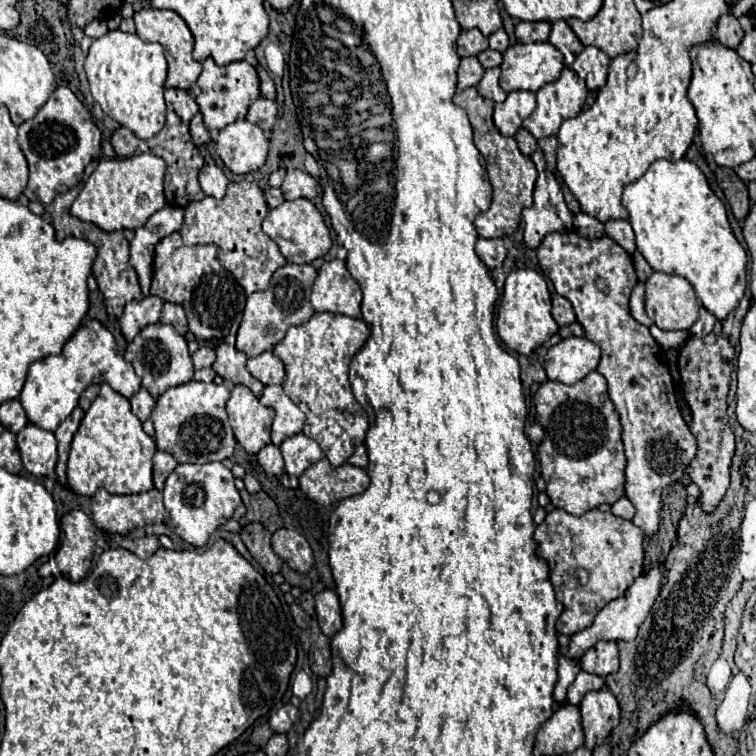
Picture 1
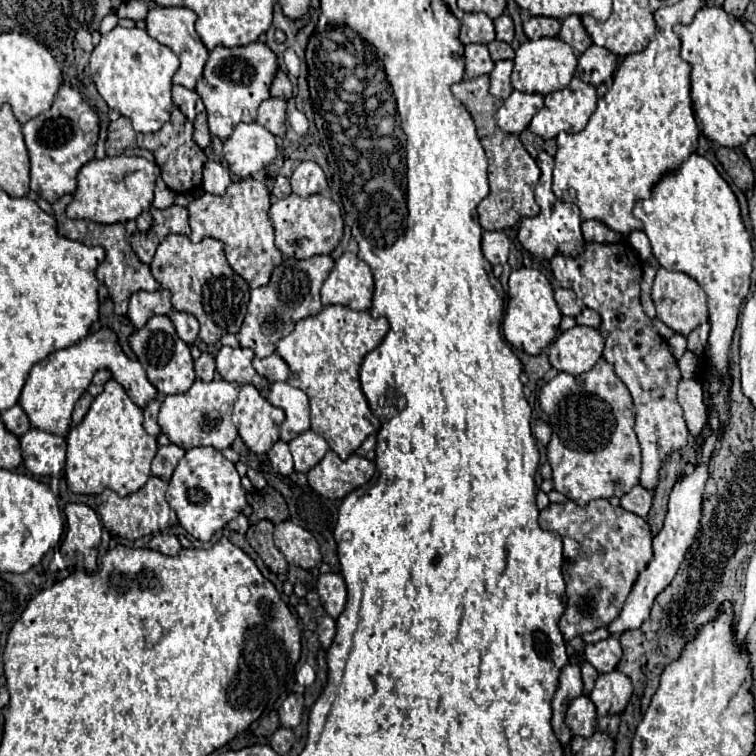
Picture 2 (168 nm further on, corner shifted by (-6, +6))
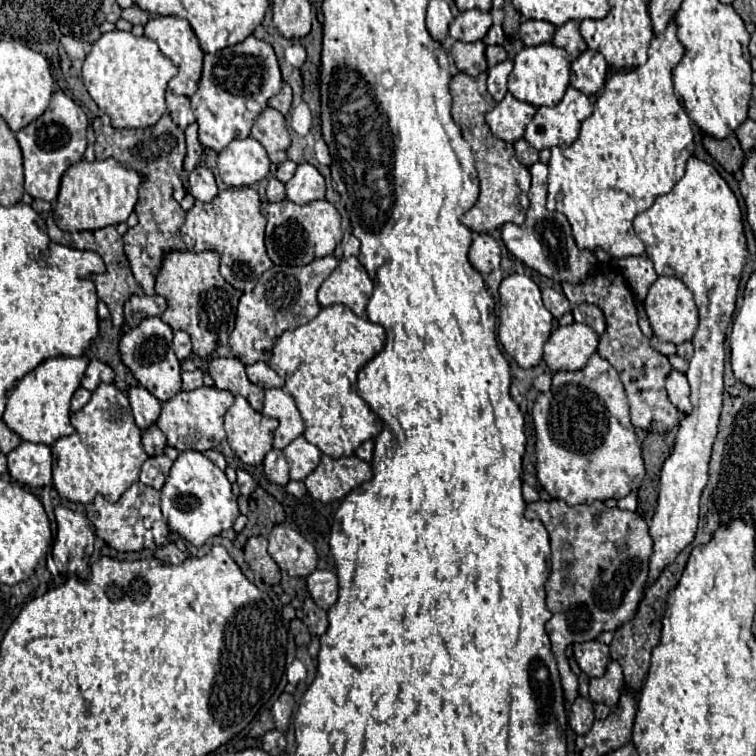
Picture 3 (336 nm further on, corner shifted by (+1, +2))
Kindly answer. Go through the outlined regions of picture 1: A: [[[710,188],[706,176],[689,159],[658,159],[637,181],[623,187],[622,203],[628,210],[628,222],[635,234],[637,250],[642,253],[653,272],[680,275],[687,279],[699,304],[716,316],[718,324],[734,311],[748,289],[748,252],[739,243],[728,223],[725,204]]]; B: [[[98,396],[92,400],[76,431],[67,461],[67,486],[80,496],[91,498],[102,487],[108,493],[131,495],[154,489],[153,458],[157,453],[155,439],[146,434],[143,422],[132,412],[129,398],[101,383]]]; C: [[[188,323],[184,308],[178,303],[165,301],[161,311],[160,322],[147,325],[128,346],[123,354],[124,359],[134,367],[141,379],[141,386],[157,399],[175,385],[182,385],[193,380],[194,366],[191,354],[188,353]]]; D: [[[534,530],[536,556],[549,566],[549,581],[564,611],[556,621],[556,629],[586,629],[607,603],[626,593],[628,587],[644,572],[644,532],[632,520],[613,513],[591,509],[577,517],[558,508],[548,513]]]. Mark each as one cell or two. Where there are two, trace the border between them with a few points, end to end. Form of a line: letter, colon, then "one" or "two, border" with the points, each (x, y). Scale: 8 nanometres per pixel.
A: one
B: one
C: two, border (158, 322), (170, 323), (182, 334), (186, 335)
D: one

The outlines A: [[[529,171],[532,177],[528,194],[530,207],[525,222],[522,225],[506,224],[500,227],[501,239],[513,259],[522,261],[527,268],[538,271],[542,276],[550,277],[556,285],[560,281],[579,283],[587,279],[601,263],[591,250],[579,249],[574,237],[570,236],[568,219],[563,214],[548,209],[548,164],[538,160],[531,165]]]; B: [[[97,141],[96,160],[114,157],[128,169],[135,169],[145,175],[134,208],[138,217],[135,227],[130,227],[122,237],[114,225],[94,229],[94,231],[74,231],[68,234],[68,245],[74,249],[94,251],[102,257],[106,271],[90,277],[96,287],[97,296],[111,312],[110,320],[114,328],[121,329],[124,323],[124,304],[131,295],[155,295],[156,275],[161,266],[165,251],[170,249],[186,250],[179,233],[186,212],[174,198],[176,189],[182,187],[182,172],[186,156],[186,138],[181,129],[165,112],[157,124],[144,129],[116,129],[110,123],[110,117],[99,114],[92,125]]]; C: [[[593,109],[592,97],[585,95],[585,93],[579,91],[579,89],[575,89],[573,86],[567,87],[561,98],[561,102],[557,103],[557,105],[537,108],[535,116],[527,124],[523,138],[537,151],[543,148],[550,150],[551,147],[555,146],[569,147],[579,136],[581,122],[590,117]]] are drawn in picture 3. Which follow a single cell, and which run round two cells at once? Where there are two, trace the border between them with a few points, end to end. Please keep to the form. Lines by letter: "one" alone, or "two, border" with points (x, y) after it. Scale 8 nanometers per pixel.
A: one
B: two, border (122, 237), (123, 251), (129, 268), (144, 293)
C: one

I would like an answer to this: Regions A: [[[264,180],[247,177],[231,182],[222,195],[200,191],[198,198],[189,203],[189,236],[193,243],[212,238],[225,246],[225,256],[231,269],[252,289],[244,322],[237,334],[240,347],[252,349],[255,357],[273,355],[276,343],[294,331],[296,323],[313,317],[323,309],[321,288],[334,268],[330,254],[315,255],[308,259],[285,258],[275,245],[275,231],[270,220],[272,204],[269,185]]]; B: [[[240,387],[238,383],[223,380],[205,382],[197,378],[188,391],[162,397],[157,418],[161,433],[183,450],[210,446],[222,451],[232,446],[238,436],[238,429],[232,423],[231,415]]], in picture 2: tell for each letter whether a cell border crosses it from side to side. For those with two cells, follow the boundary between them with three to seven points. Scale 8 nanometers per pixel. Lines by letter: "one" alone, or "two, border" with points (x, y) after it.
A: two, border (284, 257), (271, 271), (266, 283), (252, 289)
B: one

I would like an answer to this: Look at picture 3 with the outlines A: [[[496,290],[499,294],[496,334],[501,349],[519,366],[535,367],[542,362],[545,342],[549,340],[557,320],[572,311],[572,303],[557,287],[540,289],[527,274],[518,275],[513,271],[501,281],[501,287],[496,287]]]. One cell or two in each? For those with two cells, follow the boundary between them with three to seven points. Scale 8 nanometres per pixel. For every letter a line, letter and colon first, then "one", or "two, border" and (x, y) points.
A: two, border (541, 289), (542, 303), (555, 322)

